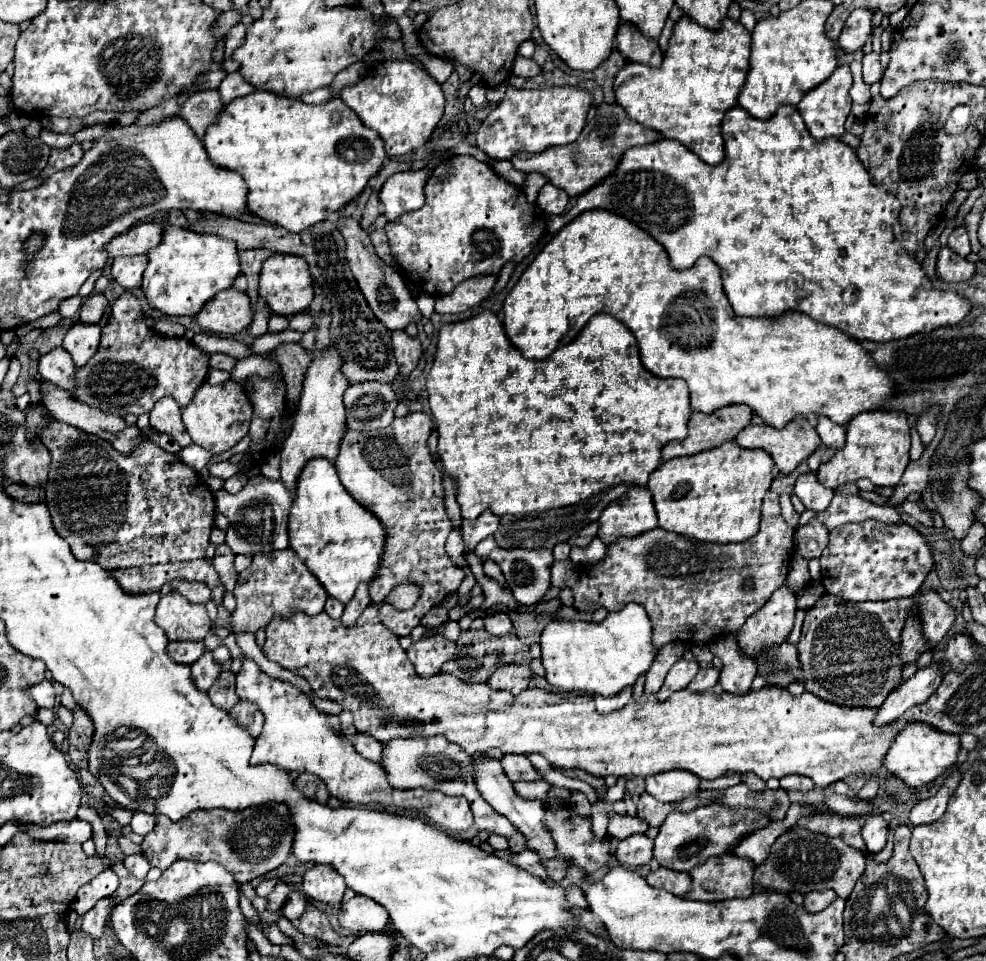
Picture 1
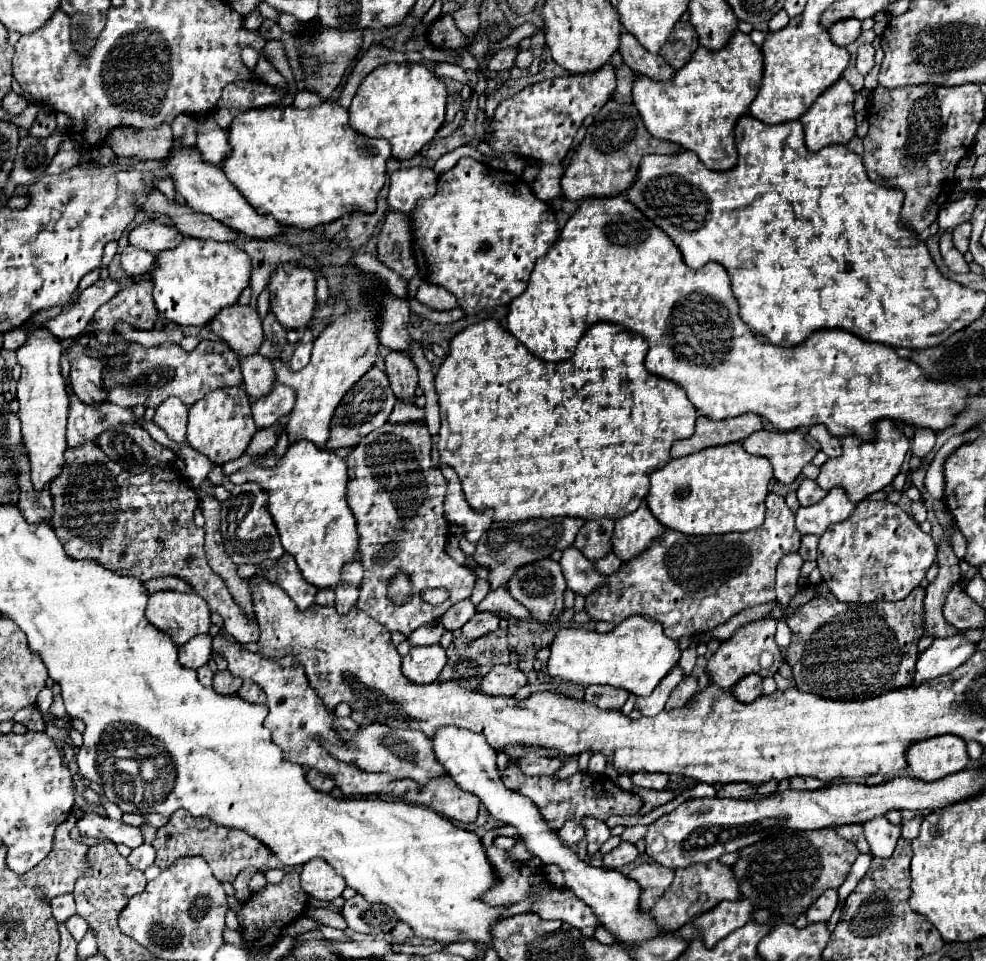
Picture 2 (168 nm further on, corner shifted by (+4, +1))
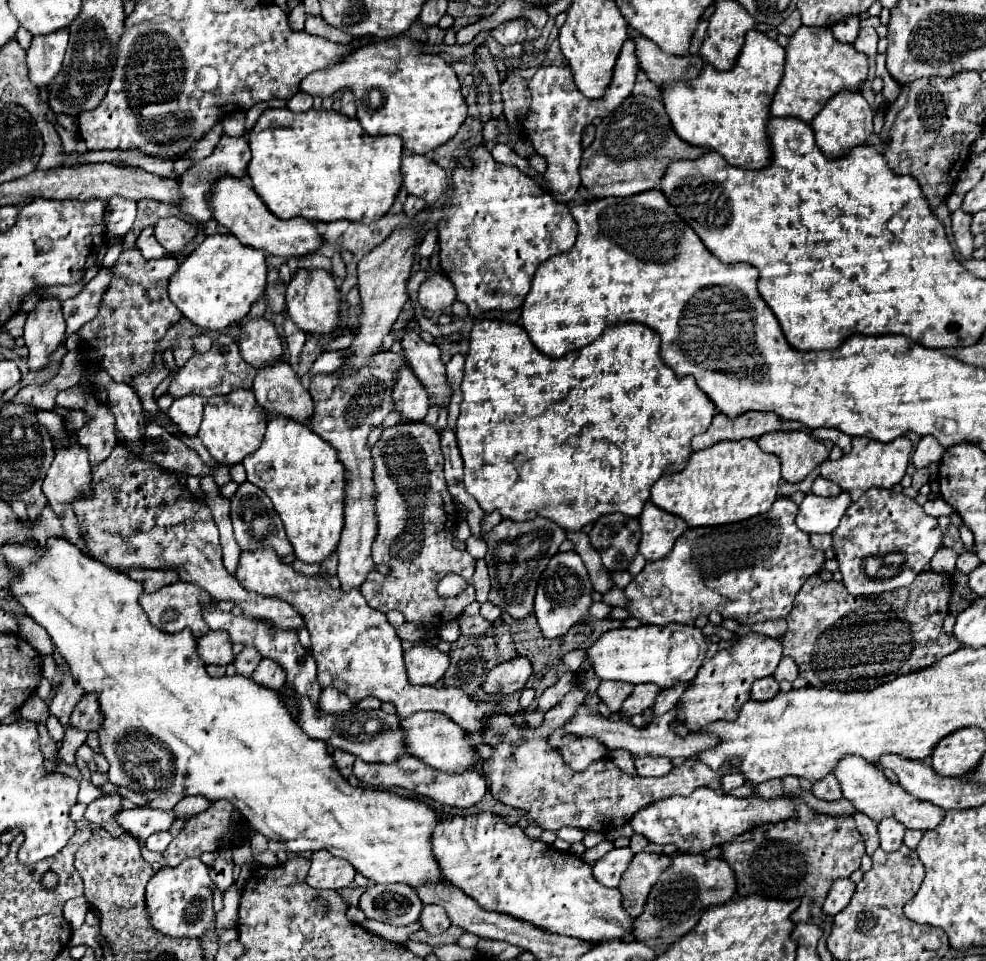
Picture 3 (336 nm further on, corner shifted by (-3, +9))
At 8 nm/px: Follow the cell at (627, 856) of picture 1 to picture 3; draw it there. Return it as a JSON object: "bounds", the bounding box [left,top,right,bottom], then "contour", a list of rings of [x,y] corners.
{"bounds":[593,847,633,887],"contour":[[[613,847],[605,857],[601,857],[593,865],[595,879],[599,879],[599,883],[607,887],[617,887],[623,873],[631,865],[631,859],[633,859],[631,847]]]}

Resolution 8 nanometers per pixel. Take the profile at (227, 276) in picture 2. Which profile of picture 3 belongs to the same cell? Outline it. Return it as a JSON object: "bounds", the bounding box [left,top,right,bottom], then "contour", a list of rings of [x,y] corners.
{"bounds":[169,233,267,329],"contour":[[[215,233],[189,253],[169,281],[169,299],[195,325],[207,329],[225,329],[241,321],[251,305],[263,295],[267,283],[265,251],[243,245],[235,235]]]}

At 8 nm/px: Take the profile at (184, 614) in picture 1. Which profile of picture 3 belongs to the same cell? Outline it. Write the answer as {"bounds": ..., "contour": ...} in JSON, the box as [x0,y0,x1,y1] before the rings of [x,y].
{"bounds":[139,583,211,637],"contour":[[[173,583],[167,587],[161,587],[155,593],[143,593],[139,599],[141,607],[145,609],[149,621],[153,627],[165,631],[165,633],[179,633],[183,629],[191,629],[191,633],[195,637],[203,637],[209,633],[209,627],[203,619],[203,611],[209,607],[211,603],[211,595],[207,595],[207,591],[191,585],[191,583]]]}

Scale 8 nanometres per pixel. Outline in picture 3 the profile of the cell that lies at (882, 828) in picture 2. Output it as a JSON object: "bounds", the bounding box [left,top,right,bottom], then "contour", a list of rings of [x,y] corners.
{"bounds":[877,819,905,851],"contour":[[[883,819],[877,825],[877,829],[879,829],[879,837],[881,837],[881,849],[895,851],[895,849],[901,847],[905,827],[899,821],[895,821],[895,819]]]}

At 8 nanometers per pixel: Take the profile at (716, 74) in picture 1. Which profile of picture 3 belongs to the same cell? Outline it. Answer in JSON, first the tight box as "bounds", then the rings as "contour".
{"bounds":[661,29,783,169],"contour":[[[751,29],[745,35],[745,45],[729,71],[717,71],[709,63],[691,81],[673,81],[661,89],[661,101],[669,115],[673,131],[687,143],[709,147],[725,157],[725,161],[739,169],[759,169],[771,157],[767,147],[765,123],[769,119],[767,107],[775,93],[775,83],[783,75],[783,47]]]}

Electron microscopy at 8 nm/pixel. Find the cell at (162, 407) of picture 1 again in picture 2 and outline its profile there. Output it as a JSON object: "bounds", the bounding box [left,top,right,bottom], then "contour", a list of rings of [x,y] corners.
{"bounds":[154,397,188,441],"contour":[[[168,397],[154,415],[154,423],[160,425],[170,439],[174,441],[186,441],[186,423],[188,423],[188,407],[176,399]]]}

